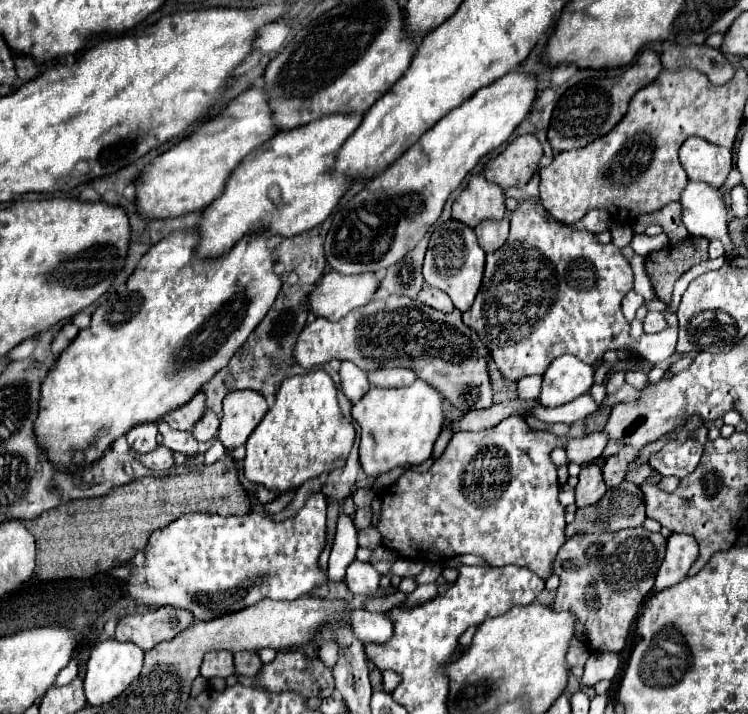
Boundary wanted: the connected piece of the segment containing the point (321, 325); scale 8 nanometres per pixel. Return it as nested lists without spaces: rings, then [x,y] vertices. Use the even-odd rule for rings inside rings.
[[[390,295],[386,301],[372,301],[340,321],[318,317],[308,323],[294,349],[296,361],[312,369],[332,359],[354,361],[364,371],[384,367],[412,369],[420,379],[436,387],[454,407],[462,411],[486,409],[492,405],[494,389],[488,375],[490,353],[478,333],[462,323],[462,313],[440,313],[418,299]]]

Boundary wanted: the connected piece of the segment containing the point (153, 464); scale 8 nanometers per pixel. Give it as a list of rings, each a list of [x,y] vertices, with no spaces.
[[[164,445],[156,447],[152,453],[136,453],[134,455],[142,465],[146,465],[148,469],[160,473],[160,471],[166,471],[174,465],[174,457],[172,457],[172,451]]]

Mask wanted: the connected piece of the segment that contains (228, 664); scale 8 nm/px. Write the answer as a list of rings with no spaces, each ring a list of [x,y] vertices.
[[[214,651],[214,653],[206,653],[202,667],[200,667],[200,675],[204,679],[212,679],[212,677],[230,677],[234,673],[234,663],[232,663],[232,653],[230,651]]]

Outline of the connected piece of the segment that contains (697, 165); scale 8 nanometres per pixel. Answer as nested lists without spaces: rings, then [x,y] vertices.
[[[688,137],[680,149],[682,167],[690,181],[702,181],[712,187],[722,187],[732,169],[732,153],[726,147],[712,145],[700,137]]]

